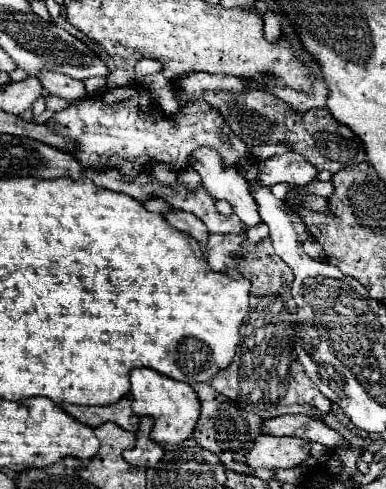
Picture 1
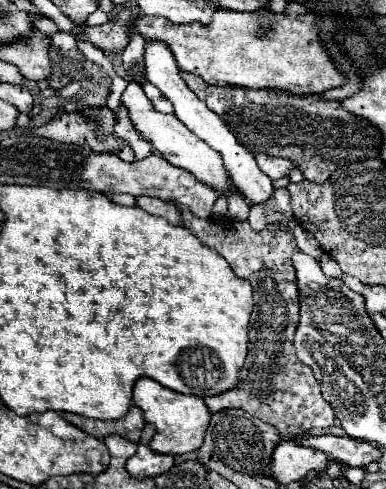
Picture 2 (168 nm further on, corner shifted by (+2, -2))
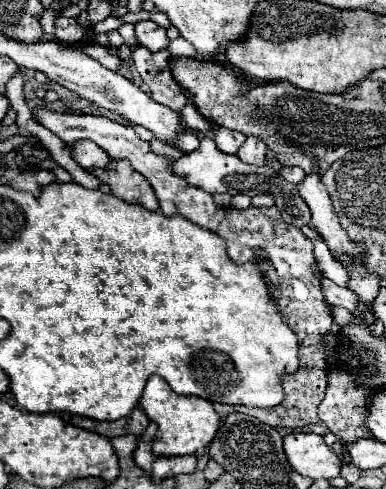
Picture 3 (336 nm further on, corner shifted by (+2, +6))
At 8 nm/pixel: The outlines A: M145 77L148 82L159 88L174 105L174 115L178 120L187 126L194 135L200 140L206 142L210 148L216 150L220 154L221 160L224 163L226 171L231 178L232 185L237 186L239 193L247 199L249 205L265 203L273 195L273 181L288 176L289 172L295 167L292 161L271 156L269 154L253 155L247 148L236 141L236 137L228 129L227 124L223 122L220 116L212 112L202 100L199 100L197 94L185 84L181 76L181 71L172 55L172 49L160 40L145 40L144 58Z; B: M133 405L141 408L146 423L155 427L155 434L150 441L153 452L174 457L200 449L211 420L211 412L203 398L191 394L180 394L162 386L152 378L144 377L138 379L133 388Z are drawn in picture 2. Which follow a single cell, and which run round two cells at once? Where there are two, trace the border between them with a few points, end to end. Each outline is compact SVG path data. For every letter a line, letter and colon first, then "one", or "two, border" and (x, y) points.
A: two, border (255, 155), (255, 163), (272, 181)
B: one

